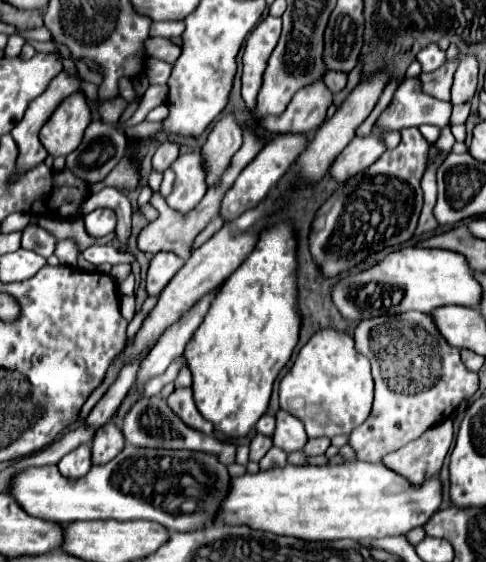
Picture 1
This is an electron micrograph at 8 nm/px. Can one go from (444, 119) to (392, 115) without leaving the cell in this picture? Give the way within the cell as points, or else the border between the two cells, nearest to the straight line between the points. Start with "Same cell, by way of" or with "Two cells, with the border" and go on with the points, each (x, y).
Same cell, by way of (415, 118)

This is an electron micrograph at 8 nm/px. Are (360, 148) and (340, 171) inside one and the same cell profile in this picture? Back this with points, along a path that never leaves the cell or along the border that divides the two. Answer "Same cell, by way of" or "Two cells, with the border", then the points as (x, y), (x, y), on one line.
Same cell, by way of (349, 162)

